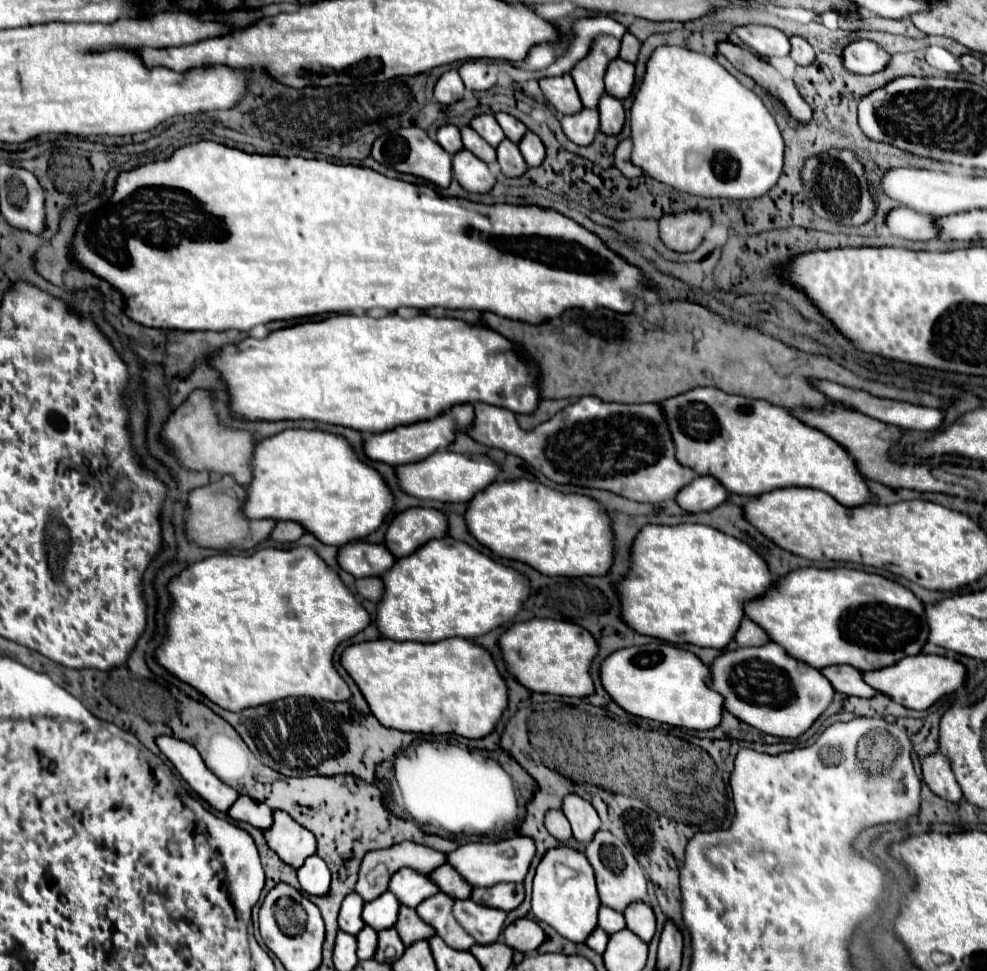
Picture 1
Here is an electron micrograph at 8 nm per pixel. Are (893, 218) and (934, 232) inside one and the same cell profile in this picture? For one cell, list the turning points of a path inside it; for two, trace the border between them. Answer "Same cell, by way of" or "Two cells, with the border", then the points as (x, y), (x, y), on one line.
Same cell, by way of (914, 223)

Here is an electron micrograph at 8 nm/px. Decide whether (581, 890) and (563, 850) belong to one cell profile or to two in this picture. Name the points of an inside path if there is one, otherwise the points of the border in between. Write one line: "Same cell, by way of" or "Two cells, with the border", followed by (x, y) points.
Same cell, by way of (589, 876)

